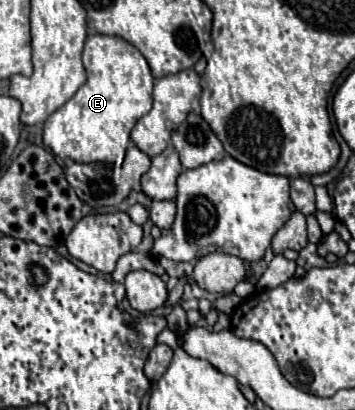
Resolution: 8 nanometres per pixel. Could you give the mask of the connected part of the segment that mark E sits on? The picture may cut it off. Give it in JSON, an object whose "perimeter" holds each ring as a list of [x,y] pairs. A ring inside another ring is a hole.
{"perimeter":[[[88,36],[82,62],[86,68],[86,84],[44,122],[43,144],[60,158],[120,167],[134,124],[152,108],[154,76],[146,58],[126,40],[116,36]]]}

